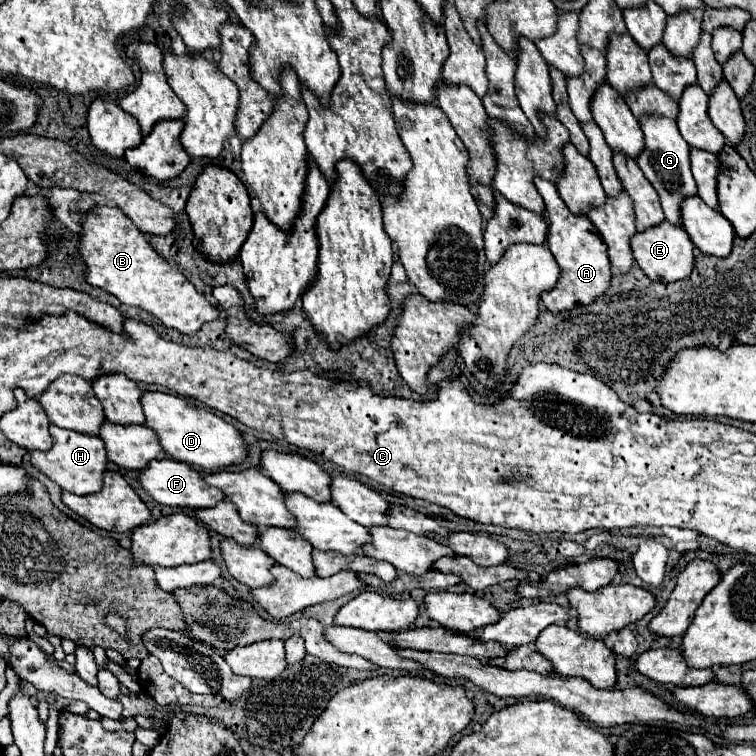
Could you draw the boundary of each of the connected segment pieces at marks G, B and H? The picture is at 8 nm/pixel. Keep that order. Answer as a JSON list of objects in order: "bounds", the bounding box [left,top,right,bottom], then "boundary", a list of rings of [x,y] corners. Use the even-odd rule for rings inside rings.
[{"bounds":[636,118,698,226],"boundary":[[[652,118],[652,122],[640,122],[640,126],[644,132],[646,146],[636,162],[638,162],[640,170],[644,172],[644,176],[648,178],[648,182],[658,192],[666,220],[672,222],[674,226],[682,226],[680,204],[686,198],[692,198],[698,194],[694,176],[690,172],[690,146],[680,136],[676,122],[668,122],[668,118]]]},{"bounds":[78,206,220,334],"boundary":[[[96,206],[94,212],[88,212],[88,216],[82,224],[80,240],[78,240],[78,254],[80,254],[82,262],[86,264],[84,278],[88,280],[88,284],[114,294],[122,304],[138,306],[138,308],[150,312],[164,326],[174,328],[182,334],[194,334],[202,324],[206,324],[210,320],[216,320],[218,314],[220,314],[218,308],[212,306],[208,300],[204,300],[204,296],[182,274],[178,274],[174,268],[170,268],[170,264],[146,242],[146,238],[132,224],[132,220],[124,212],[120,212],[116,206],[114,208]]]},{"bounds":[30,424,108,496],"boundary":[[[54,424],[50,426],[50,436],[54,444],[48,452],[38,452],[38,450],[30,452],[32,466],[38,468],[42,474],[46,474],[50,480],[54,480],[62,490],[68,490],[72,494],[84,496],[84,494],[98,492],[102,486],[102,474],[106,470],[106,460],[108,460],[104,442],[98,436],[80,434],[74,430],[58,428]]]}]

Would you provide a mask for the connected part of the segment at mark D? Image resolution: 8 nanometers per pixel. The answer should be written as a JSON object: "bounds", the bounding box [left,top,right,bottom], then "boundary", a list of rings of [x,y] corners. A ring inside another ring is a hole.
{"bounds":[142,390,246,472],"boundary":[[[148,390],[142,394],[142,408],[146,416],[146,426],[156,430],[162,450],[170,454],[174,460],[180,460],[210,472],[224,466],[240,464],[246,456],[246,444],[240,432],[232,424],[224,422],[214,412],[202,406],[196,406],[194,402],[182,396]]]}

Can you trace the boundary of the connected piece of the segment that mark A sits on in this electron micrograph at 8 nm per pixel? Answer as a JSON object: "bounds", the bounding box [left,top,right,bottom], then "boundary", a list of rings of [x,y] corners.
{"bounds":[534,178,612,314],"boundary":[[[536,178],[534,184],[536,184],[540,196],[544,198],[546,214],[548,214],[548,222],[550,222],[548,248],[560,266],[560,280],[554,286],[554,290],[542,294],[542,302],[554,314],[572,310],[578,304],[592,304],[594,300],[598,300],[600,296],[606,294],[606,290],[610,286],[610,278],[612,278],[604,240],[600,238],[600,234],[596,234],[596,226],[592,226],[592,222],[588,218],[576,218],[564,206],[564,200],[560,198],[560,194],[552,182]]]}

